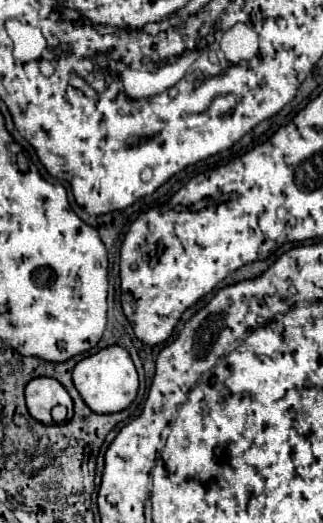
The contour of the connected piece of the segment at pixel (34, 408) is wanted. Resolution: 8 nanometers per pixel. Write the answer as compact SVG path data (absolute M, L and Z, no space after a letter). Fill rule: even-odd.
M36 377L26 385L26 407L36 421L54 425L50 417L50 409L54 405L64 405L68 409L68 417L72 415L72 397L56 379Z

